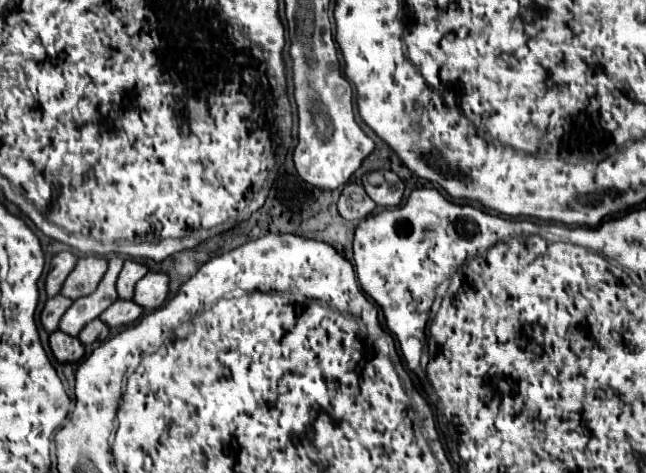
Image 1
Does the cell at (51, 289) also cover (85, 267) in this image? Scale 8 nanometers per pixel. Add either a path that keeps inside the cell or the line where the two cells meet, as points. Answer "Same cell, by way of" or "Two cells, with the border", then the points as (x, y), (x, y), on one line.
Two cells, with the border (60, 293), (60, 290), (62, 289), (62, 286), (64, 285), (66, 278), (68, 278), (70, 272), (72, 272), (74, 266), (76, 265), (78, 256)

